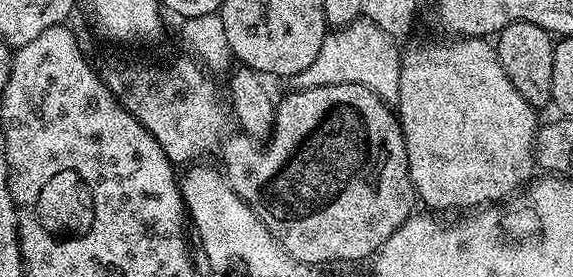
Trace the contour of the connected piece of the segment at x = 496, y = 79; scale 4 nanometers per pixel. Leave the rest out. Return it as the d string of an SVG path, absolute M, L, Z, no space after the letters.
M461 36L455 37L453 40L446 40L450 42L430 42L423 48L419 54L406 54L401 55L402 67L400 68L400 92L398 93L398 101L396 103L396 113L398 116L398 122L402 126L402 135L404 136L404 144L406 145L406 151L408 152L408 172L410 173L410 179L414 185L414 192L419 203L422 202L427 211L439 212L438 210L462 210L458 212L473 212L483 206L489 206L491 204L501 204L506 201L507 198L519 193L522 187L527 182L531 181L536 174L536 155L534 152L534 139L538 137L538 127L540 125L540 119L537 118L535 107L528 104L528 100L524 100L524 96L520 96L520 92L516 92L516 88L512 88L512 80L508 80L508 72L504 72L504 68L500 64L498 59L498 51L493 45L485 38L464 38Z

